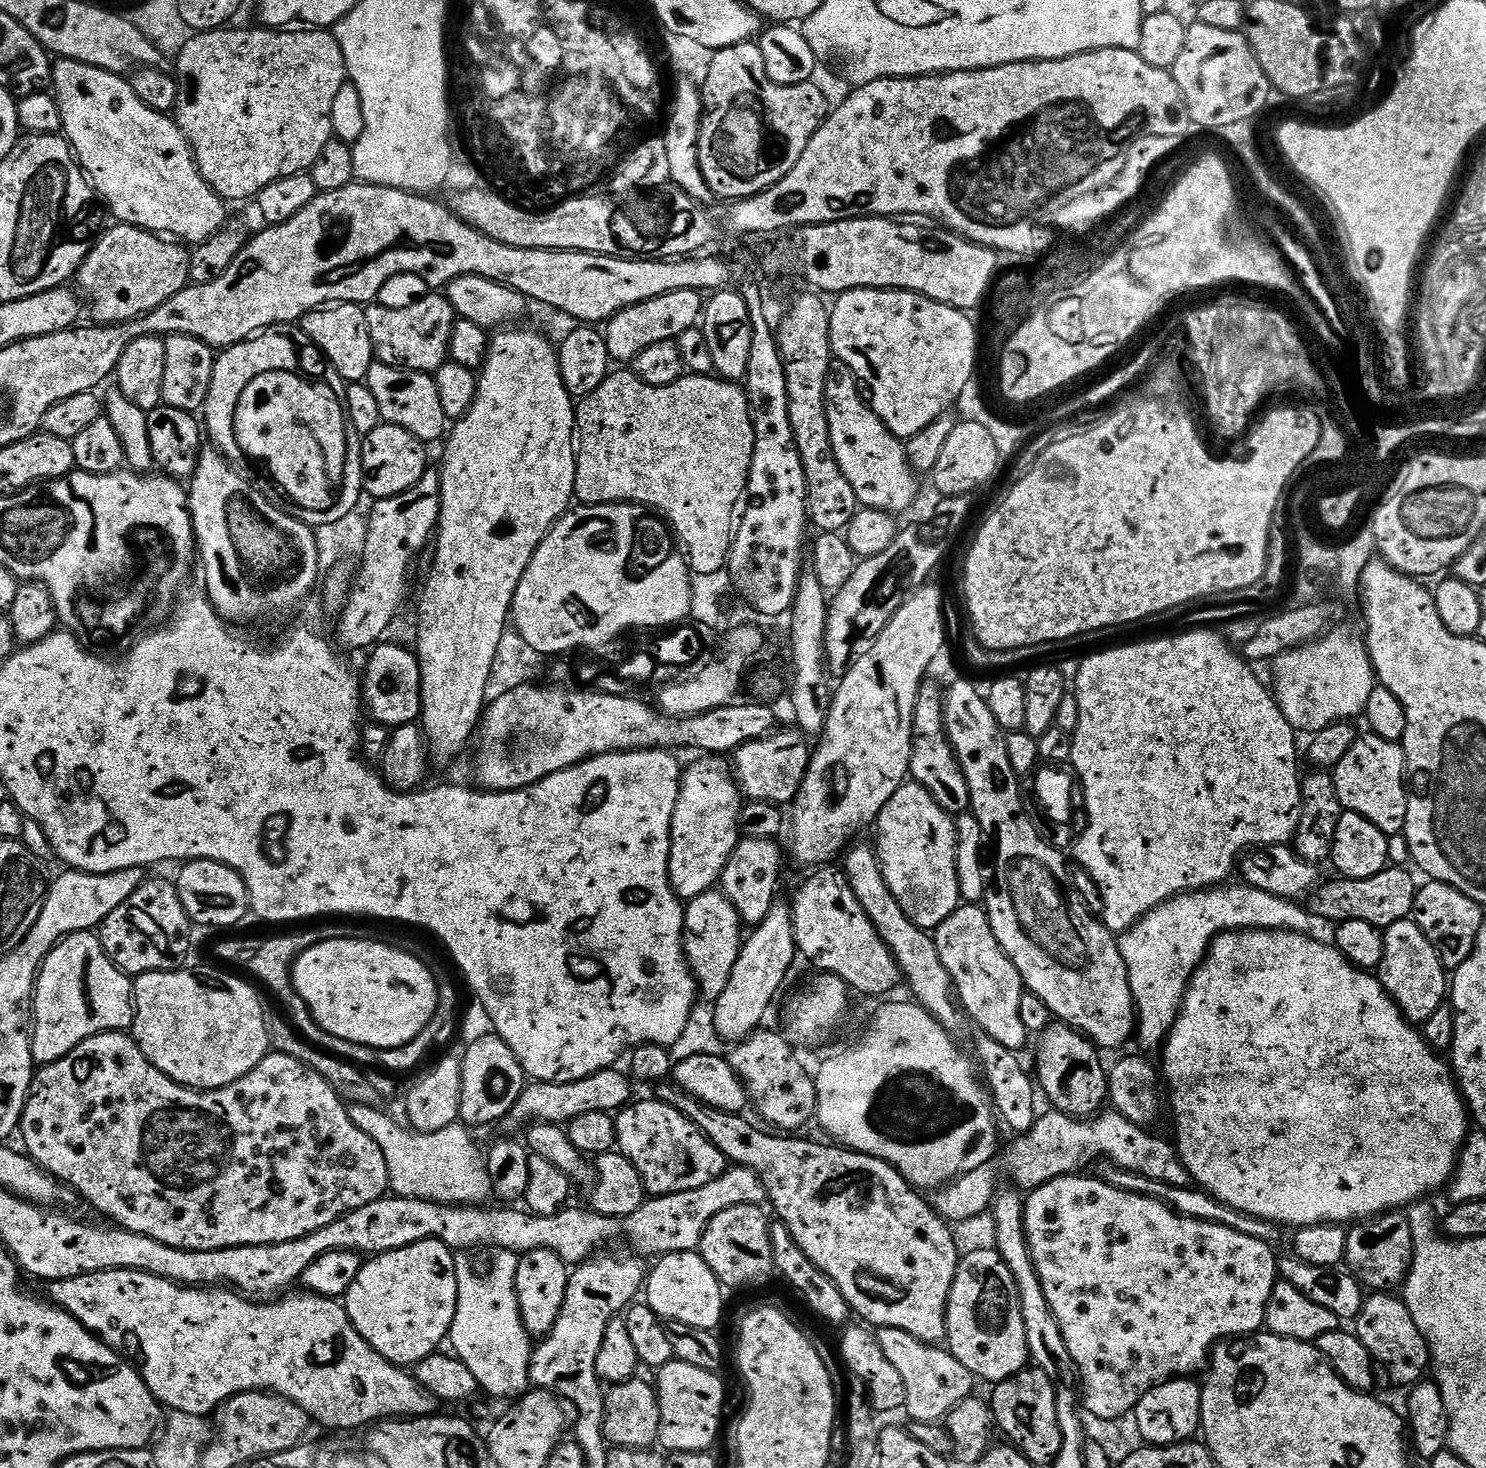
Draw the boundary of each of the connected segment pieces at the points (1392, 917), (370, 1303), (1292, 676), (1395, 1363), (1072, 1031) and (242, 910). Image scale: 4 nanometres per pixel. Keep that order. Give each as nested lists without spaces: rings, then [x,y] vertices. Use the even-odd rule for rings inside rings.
[[[1389,866],[1370,878],[1335,878],[1329,884],[1321,883],[1311,893],[1310,911],[1313,917],[1331,922],[1357,920],[1370,922],[1370,926],[1381,930],[1394,926],[1394,922],[1402,922],[1412,916],[1412,907],[1416,901],[1418,883],[1404,868]]]
[[[437,1240],[365,1259],[342,1303],[350,1322],[375,1352],[391,1364],[414,1366],[449,1339],[458,1306],[457,1257]]]
[[[1344,626],[1333,627],[1331,632],[1311,644],[1303,644],[1277,656],[1274,667],[1276,703],[1280,705],[1282,714],[1286,714],[1290,726],[1300,734],[1315,734],[1331,724],[1343,724],[1363,717],[1366,702],[1370,702],[1370,694],[1374,694],[1378,686],[1365,637],[1347,632]]]
[[[1386,1292],[1369,1295],[1354,1321],[1354,1331],[1362,1346],[1370,1350],[1373,1360],[1382,1369],[1383,1375],[1384,1372],[1388,1375],[1390,1383],[1407,1389],[1425,1379],[1430,1368],[1428,1343],[1422,1330],[1418,1330],[1418,1322],[1414,1322],[1410,1310],[1399,1295]]]
[[[1059,1022],[1052,1023],[1039,1040],[1040,1050],[1036,1056],[1037,1068],[1034,1068],[1034,1072],[1038,1077],[1039,1091],[1043,1095],[1045,1092],[1052,1099],[1051,1107],[1079,1120],[1097,1115],[1108,1100],[1108,1072],[1106,1064],[1104,1068],[1100,1061],[1101,1049],[1083,1032]]]
[[[190,860],[181,868],[184,869],[177,876],[174,876],[176,893],[193,925],[205,924],[208,928],[232,928],[235,924],[242,923],[247,916],[250,916],[252,899],[248,893],[248,887],[244,879],[233,868],[213,860]]]

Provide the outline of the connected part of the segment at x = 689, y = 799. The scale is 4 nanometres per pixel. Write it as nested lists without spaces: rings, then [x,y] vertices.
[[[700,758],[697,764],[689,768],[687,765],[680,778],[680,793],[672,819],[668,881],[684,902],[713,891],[719,885],[726,862],[742,838],[742,793],[733,769],[729,765],[727,768],[720,760],[723,759]]]

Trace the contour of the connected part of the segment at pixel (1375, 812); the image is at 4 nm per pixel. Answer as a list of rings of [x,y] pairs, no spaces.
[[[1371,734],[1357,735],[1346,758],[1338,762],[1334,775],[1338,802],[1342,802],[1345,812],[1362,814],[1362,818],[1374,822],[1374,826],[1378,826],[1378,830],[1382,830],[1389,838],[1399,837],[1403,833],[1406,826],[1408,785],[1404,750],[1397,741]]]

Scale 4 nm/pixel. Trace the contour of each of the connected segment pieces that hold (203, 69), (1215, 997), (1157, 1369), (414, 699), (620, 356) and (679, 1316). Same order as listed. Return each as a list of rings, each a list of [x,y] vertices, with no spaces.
[[[225,26],[193,35],[192,39],[186,42],[183,50],[175,57],[176,68],[174,67],[176,89],[178,90],[174,109],[176,125],[180,127],[192,148],[192,156],[196,159],[196,165],[202,178],[225,202],[231,202],[231,200],[251,201],[262,189],[270,186],[270,182],[280,180],[284,176],[293,176],[299,172],[308,172],[314,166],[314,158],[318,158],[318,154],[322,154],[322,146],[326,146],[326,142],[330,142],[335,137],[335,139],[353,145],[358,142],[358,138],[362,138],[362,130],[366,130],[366,118],[362,114],[362,98],[358,95],[355,84],[346,82],[344,55],[331,31],[269,30],[263,26],[255,26],[256,28],[232,27]]]
[[[1250,928],[1242,932],[1224,932],[1212,941],[1208,948],[1208,954],[1192,981],[1188,983],[1188,993],[1184,995],[1184,1006],[1180,1009],[1180,1016],[1176,1019],[1176,1025],[1168,1034],[1166,1043],[1163,1045],[1164,1068],[1162,1064],[1162,1076],[1172,1087],[1172,1112],[1176,1115],[1176,1132],[1181,1136],[1178,1140],[1178,1151],[1180,1160],[1188,1167],[1193,1181],[1205,1192],[1208,1192],[1214,1199],[1220,1200],[1228,1207],[1240,1211],[1244,1215],[1250,1215],[1255,1219],[1268,1220],[1270,1223],[1283,1226],[1288,1230],[1314,1226],[1315,1224],[1339,1224],[1341,1226],[1351,1225],[1353,1222],[1370,1220],[1374,1216],[1386,1212],[1407,1209],[1409,1206],[1428,1198],[1431,1192],[1436,1192],[1440,1187],[1447,1185],[1452,1176],[1456,1173],[1456,1164],[1460,1160],[1460,1152],[1464,1149],[1464,1142],[1470,1135],[1470,1113],[1468,1105],[1464,1102],[1464,1094],[1450,1067],[1449,1061],[1441,1053],[1424,1040],[1423,1035],[1413,1025],[1409,1024],[1400,1005],[1392,999],[1392,995],[1384,989],[1384,985],[1371,971],[1354,967],[1344,955],[1341,954],[1331,943],[1323,944],[1320,940],[1311,940],[1311,935],[1303,932],[1271,932],[1270,930],[1258,930]]]
[[[1073,1174],[1054,1178],[1027,1193],[1024,1202],[1024,1229],[1028,1235],[1036,1273],[1042,1282],[1042,1290],[1046,1290],[1046,1300],[1050,1302],[1050,1310],[1058,1322],[1058,1330],[1062,1330],[1062,1338],[1066,1338],[1066,1347],[1070,1349],[1070,1358],[1074,1358],[1076,1363],[1082,1385],[1083,1407],[1100,1419],[1120,1419],[1127,1412],[1135,1410],[1138,1402],[1142,1402],[1144,1395],[1154,1386],[1177,1378],[1195,1377],[1195,1372],[1203,1373],[1217,1344],[1233,1338],[1251,1337],[1251,1332],[1259,1333],[1265,1327],[1268,1303],[1278,1283],[1278,1256],[1272,1253],[1274,1248],[1271,1243],[1239,1233],[1230,1226],[1180,1215],[1160,1199],[1115,1188],[1103,1178],[1091,1180],[1088,1174]]]
[[[381,642],[371,649],[368,669],[362,672],[362,704],[373,721],[389,730],[401,728],[403,724],[416,724],[422,716],[422,674],[420,660],[411,647],[403,648],[400,644]]]
[[[674,290],[670,294],[662,294],[662,298],[650,298],[646,302],[638,302],[634,306],[624,308],[617,316],[607,321],[603,329],[604,341],[613,361],[630,362],[646,346],[654,346],[654,342],[679,340],[686,330],[697,327],[701,323],[706,300],[701,293],[694,290]]]
[[[699,1251],[668,1252],[651,1265],[646,1276],[646,1303],[667,1322],[686,1322],[686,1326],[698,1326],[698,1330],[719,1329],[724,1316],[725,1289],[720,1279],[706,1266]]]

